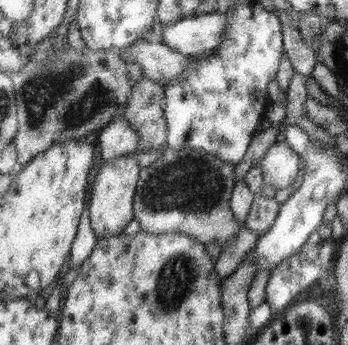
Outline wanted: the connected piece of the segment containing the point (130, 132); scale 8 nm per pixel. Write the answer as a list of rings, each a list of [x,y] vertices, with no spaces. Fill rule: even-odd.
[[[124,117],[111,121],[94,139],[99,156],[105,160],[135,153],[140,148],[140,133]]]

